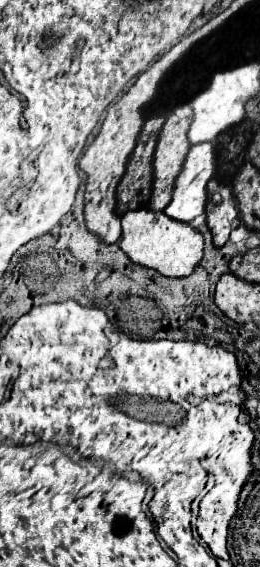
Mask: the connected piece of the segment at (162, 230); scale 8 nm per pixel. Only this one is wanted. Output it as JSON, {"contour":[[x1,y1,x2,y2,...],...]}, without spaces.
{"contour":[[139,208,123,216,123,236,119,240,123,252,133,262,155,268,163,276,189,276,203,258,203,244,205,238,197,228,193,228,191,224,179,224,179,220,171,220,171,216,167,216,165,212,147,212,147,208]]}

